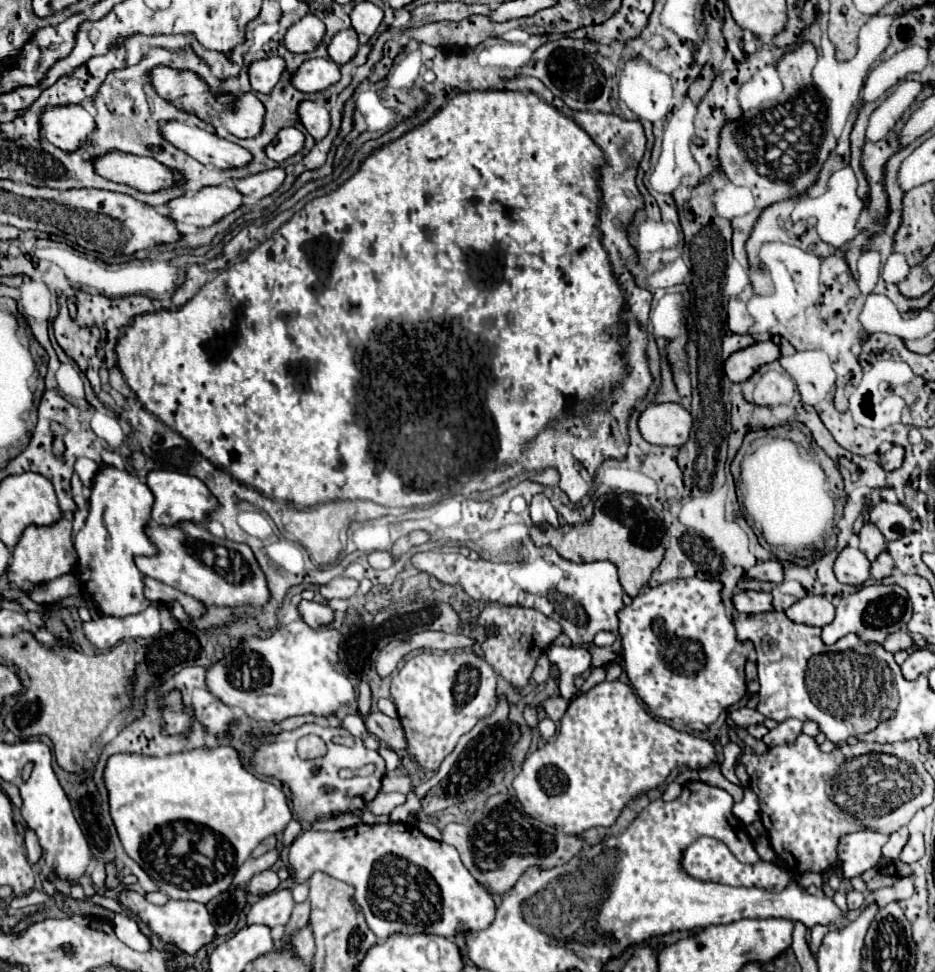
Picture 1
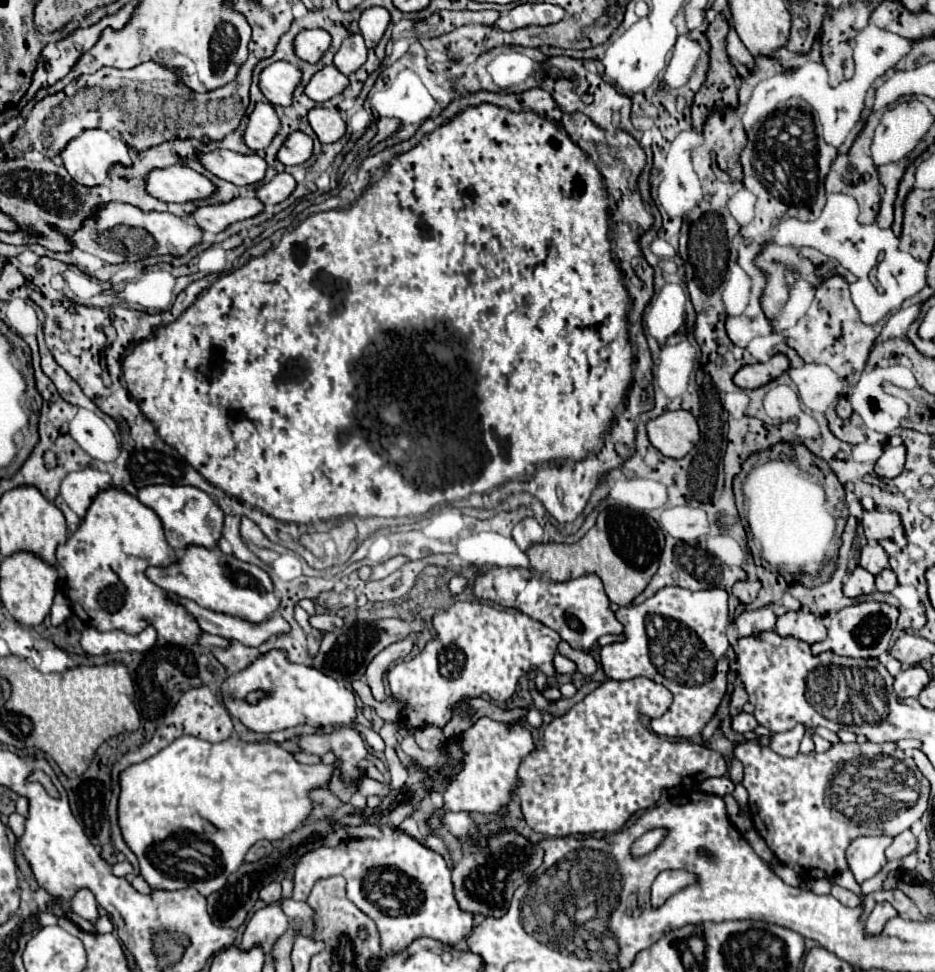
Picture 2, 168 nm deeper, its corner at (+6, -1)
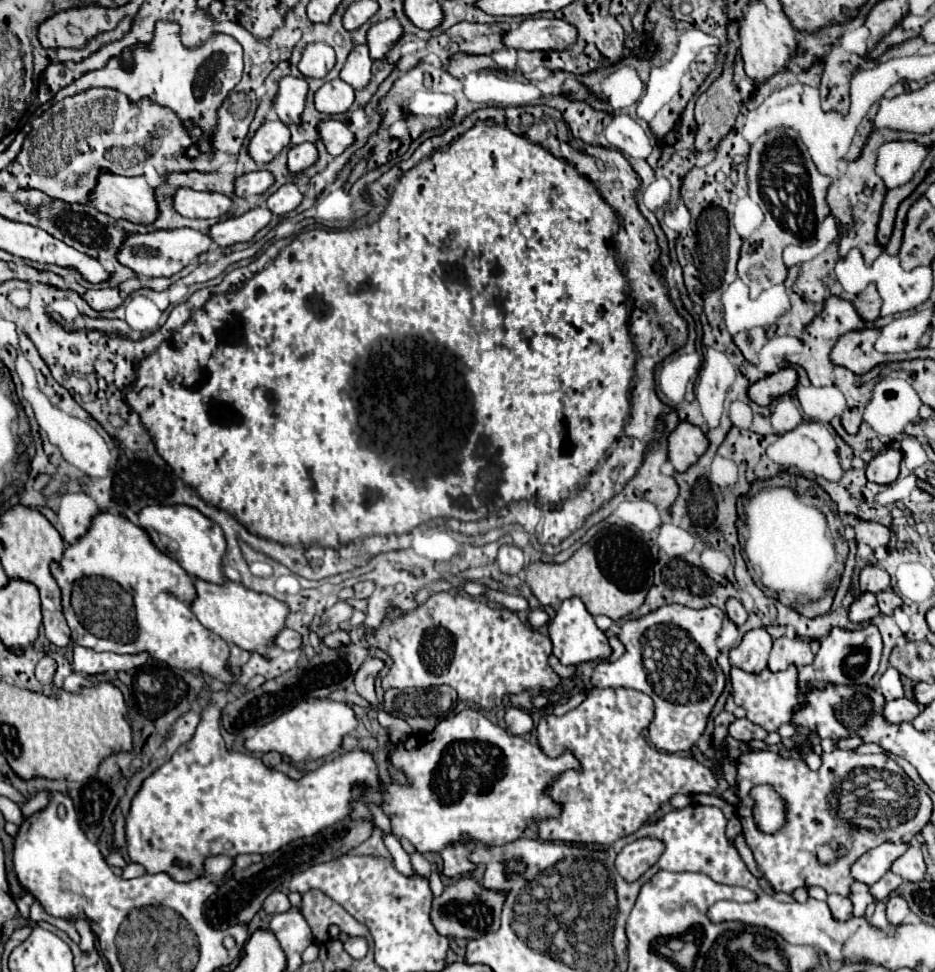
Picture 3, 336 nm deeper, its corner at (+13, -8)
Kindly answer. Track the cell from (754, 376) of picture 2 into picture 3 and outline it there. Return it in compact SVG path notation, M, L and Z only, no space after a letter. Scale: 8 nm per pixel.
M785 367L785 369L779 369L777 373L757 381L755 385L751 385L749 399L753 399L761 407L767 407L773 399L793 391L795 387L797 387L797 371L791 367Z

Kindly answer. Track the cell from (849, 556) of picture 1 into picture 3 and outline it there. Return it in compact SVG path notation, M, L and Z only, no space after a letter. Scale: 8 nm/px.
M863 593L857 601L853 601L851 611L849 611L849 619L853 623L865 623L871 621L873 617L881 615L879 607L877 607L877 599L873 593Z

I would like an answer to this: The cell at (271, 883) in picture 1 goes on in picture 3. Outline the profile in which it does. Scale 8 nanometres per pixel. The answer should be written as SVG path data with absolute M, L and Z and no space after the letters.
M275 891L275 893L271 893L271 897L267 897L267 901L263 903L263 909L265 909L269 915L285 913L285 911L291 909L291 903L289 903L289 899L287 899L285 893Z

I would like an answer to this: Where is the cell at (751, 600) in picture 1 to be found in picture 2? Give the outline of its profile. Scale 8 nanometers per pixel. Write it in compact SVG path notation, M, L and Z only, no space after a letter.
M770 606L758 608L758 610L746 610L736 618L736 626L740 636L756 634L758 630L774 630L774 612Z

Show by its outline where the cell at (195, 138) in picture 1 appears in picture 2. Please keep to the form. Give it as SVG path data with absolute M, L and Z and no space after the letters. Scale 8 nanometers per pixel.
M216 148L210 152L196 152L196 158L214 176L238 186L256 184L264 178L266 172L266 162L258 154L238 154L232 150Z

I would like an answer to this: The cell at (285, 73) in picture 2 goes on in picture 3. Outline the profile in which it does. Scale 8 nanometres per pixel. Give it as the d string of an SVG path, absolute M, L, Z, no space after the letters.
M283 77L279 81L275 111L285 125L301 123L307 91L309 91L309 85L307 85L307 79L303 79L303 77Z

